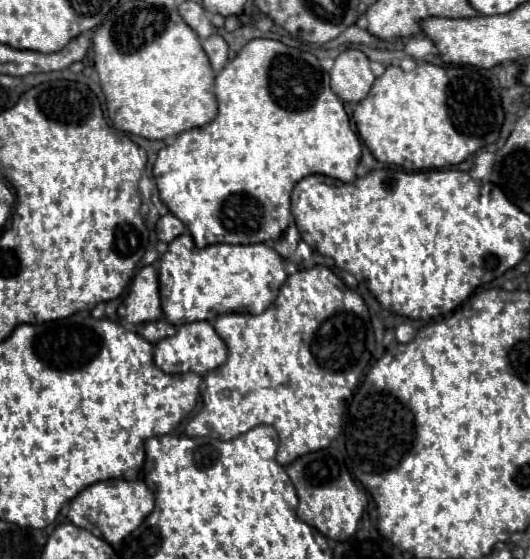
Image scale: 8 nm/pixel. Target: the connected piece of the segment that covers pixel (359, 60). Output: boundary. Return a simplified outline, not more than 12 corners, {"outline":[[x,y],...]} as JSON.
{"outline":[[344,50],[330,70],[344,102],[368,96],[376,76],[360,50]]}

